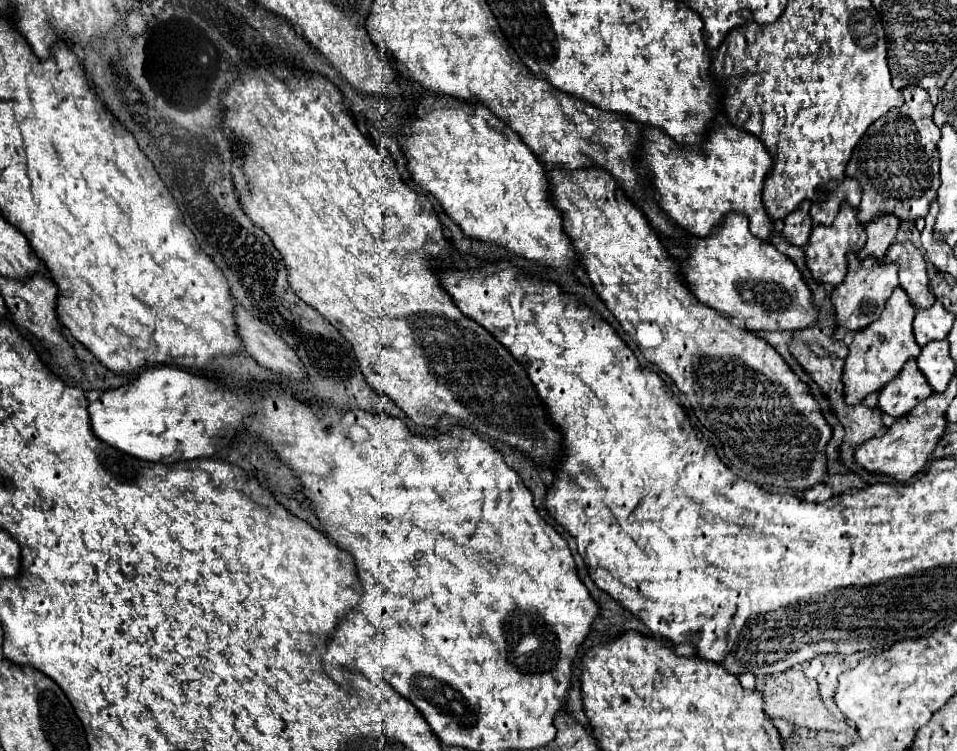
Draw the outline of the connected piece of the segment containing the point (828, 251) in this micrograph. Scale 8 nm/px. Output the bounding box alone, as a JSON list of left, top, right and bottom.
[806,206,866,284]

